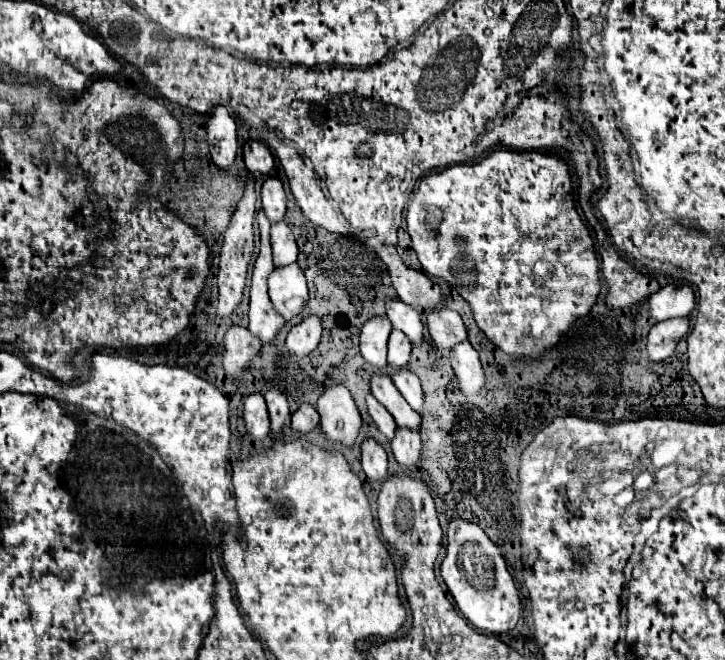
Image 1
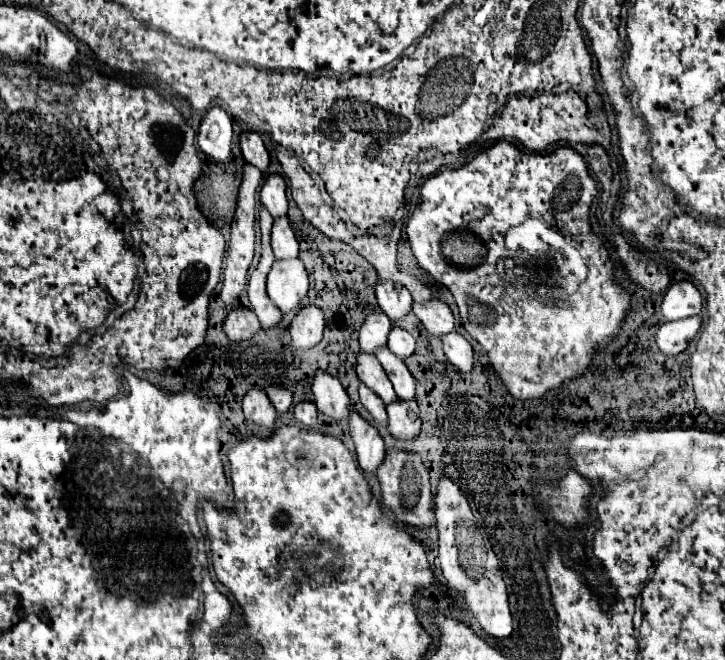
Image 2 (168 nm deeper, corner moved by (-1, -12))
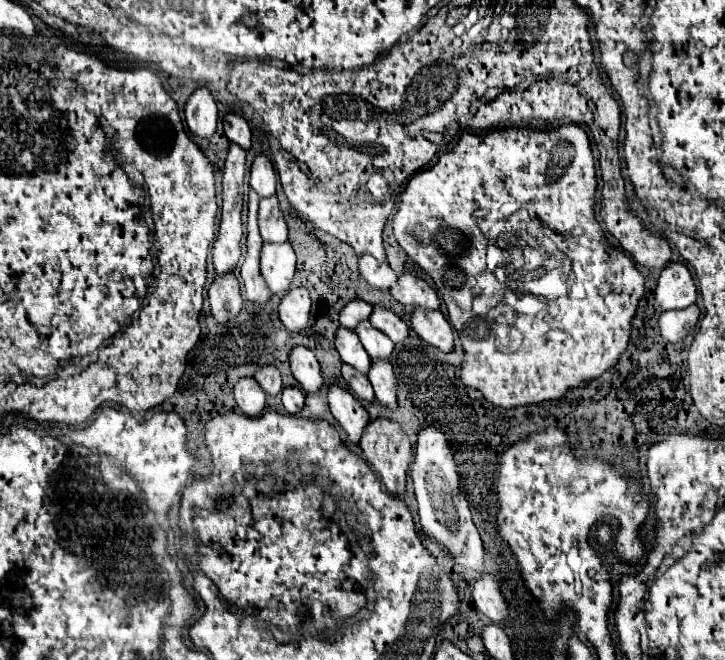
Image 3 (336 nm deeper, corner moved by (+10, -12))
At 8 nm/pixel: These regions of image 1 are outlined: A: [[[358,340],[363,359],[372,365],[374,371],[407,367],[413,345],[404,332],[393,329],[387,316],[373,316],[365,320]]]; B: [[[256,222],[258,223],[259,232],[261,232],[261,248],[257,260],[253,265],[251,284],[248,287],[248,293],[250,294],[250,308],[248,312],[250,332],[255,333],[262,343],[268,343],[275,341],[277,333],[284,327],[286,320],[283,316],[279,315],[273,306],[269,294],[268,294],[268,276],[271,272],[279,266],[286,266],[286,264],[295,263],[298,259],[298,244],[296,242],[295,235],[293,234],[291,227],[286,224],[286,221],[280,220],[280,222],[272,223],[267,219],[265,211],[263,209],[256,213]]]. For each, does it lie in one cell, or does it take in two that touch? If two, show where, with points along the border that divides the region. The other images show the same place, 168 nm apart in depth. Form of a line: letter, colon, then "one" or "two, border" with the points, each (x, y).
A: two, border (392, 328), (387, 338), (386, 359), (389, 368)
B: two, border (272, 223), (269, 226), (269, 242), (272, 261), (275, 267)

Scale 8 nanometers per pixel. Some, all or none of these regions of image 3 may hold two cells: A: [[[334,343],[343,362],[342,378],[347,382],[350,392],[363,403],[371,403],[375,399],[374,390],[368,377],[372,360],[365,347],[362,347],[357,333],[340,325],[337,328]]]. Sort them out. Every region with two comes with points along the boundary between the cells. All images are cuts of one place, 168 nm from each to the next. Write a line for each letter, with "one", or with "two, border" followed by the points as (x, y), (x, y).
A: two, border (343, 363), (346, 362), (367, 375)

